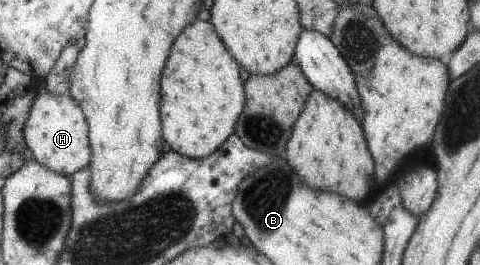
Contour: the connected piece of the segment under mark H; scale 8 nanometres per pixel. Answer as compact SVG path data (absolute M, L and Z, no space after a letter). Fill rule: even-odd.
M38 87L22 135L27 155L50 171L68 177L89 164L91 152L87 123L77 102L72 101L68 95L54 96Z

